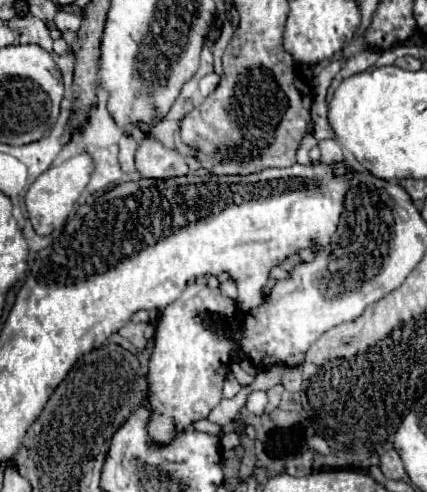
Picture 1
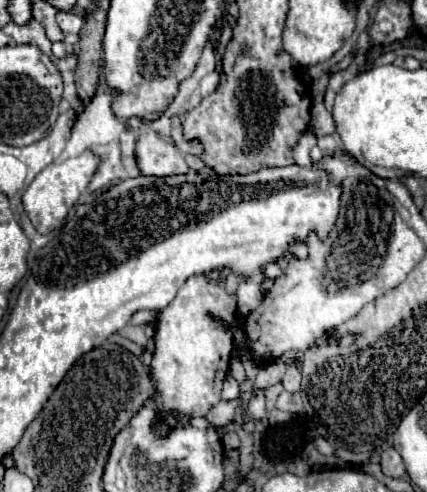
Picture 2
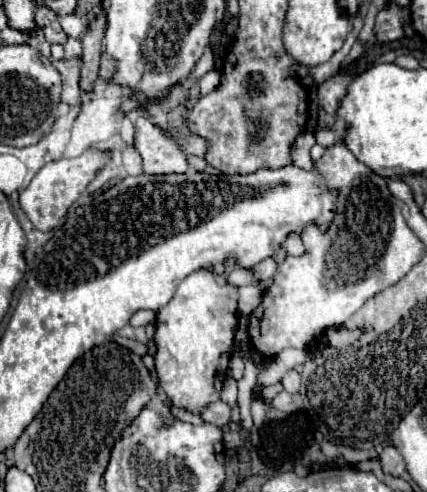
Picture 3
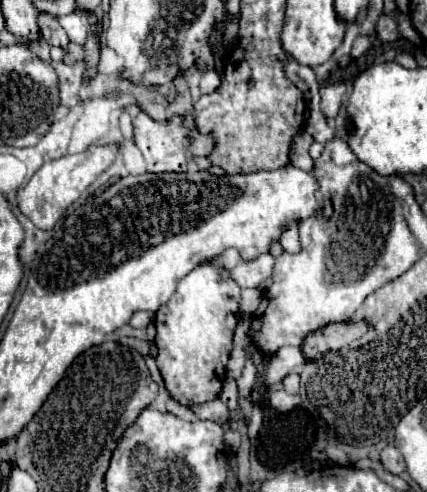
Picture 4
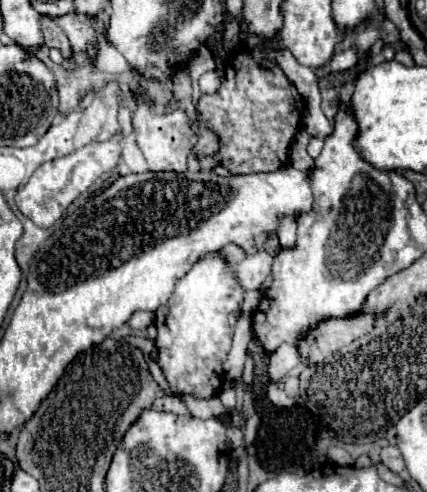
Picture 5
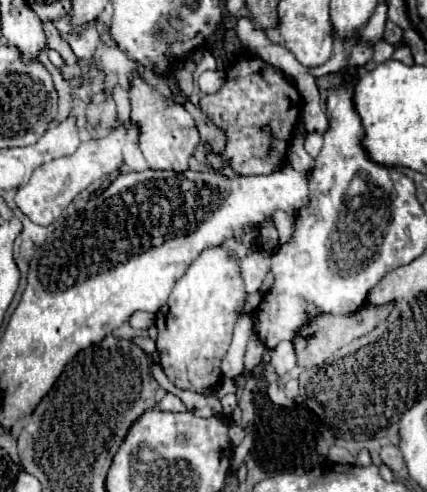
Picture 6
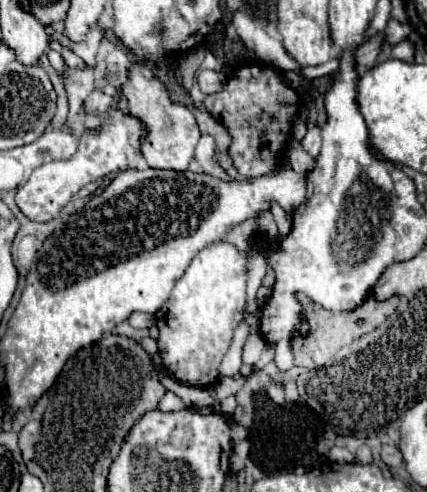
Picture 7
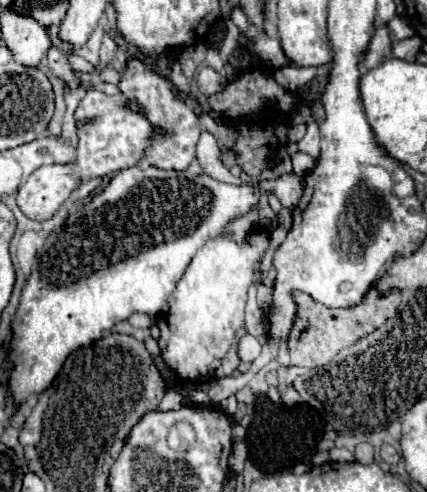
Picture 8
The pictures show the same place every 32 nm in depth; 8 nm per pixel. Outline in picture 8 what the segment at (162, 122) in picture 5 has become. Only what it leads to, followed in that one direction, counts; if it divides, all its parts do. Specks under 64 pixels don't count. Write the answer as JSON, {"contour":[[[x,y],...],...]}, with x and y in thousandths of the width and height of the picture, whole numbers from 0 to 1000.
{"contour":[[[309,118],[286,142],[276,179],[309,203],[309,211],[323,224],[333,224],[347,236],[347,244],[356,244],[356,252],[393,268],[389,280],[365,276],[365,285],[356,285],[356,293],[347,297],[347,309],[342,309],[347,333],[379,346],[436,346],[445,329],[459,321],[459,293],[468,280],[468,244],[464,244],[464,232],[422,199],[422,187],[412,187],[403,163],[347,138],[337,122]]]}

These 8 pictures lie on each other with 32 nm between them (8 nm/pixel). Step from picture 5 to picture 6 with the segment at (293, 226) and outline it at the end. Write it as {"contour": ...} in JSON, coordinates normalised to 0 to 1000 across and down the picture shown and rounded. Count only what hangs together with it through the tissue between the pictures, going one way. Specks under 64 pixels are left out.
{"contour":[[[646,427],[642,433],[642,453],[653,478],[653,494],[667,496],[684,484],[684,476],[689,474],[689,443],[660,427]]]}

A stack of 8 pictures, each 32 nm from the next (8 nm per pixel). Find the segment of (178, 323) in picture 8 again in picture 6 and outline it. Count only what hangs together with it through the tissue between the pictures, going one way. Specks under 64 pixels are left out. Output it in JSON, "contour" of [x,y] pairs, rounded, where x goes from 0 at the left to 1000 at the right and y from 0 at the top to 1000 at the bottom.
{"contour":[[[529,500],[468,512],[436,557],[407,577],[393,618],[365,634],[375,744],[422,789],[492,797],[515,776],[515,736],[543,695],[543,671],[567,642],[576,614],[562,528]]]}

